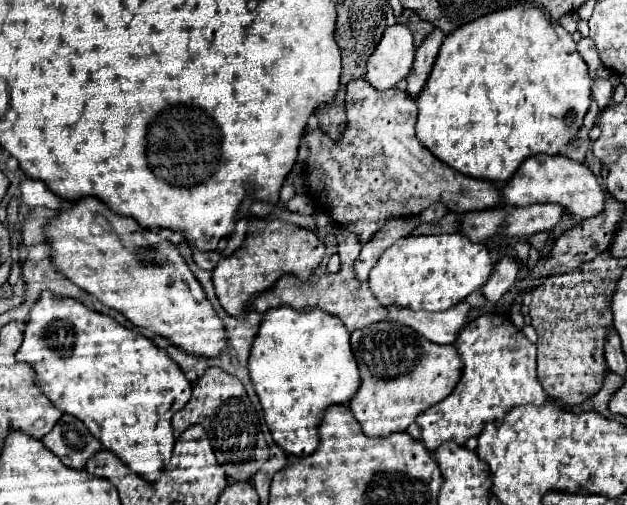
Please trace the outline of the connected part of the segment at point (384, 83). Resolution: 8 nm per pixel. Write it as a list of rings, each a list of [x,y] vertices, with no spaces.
[[[393,25],[385,29],[381,43],[375,47],[367,61],[365,79],[381,91],[393,89],[401,79],[407,77],[415,59],[413,35],[405,25]]]

